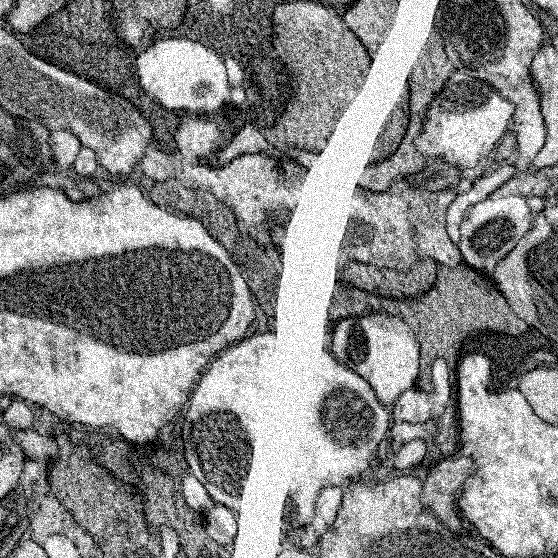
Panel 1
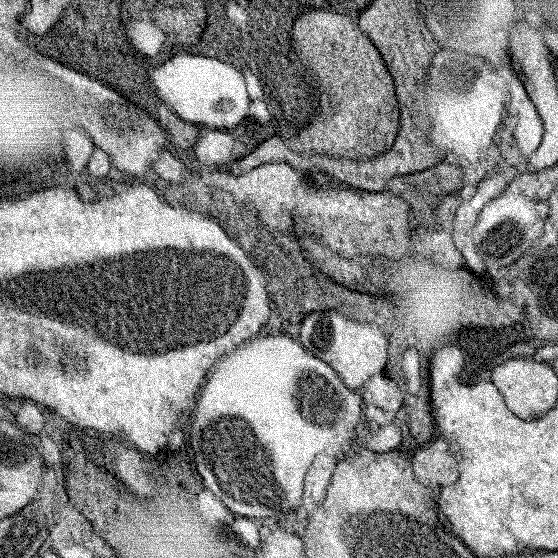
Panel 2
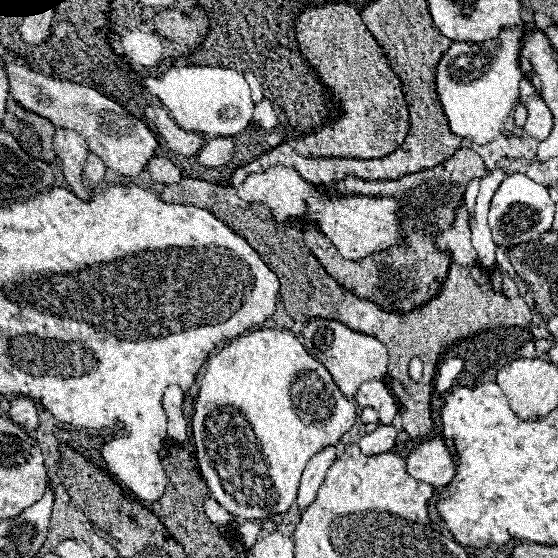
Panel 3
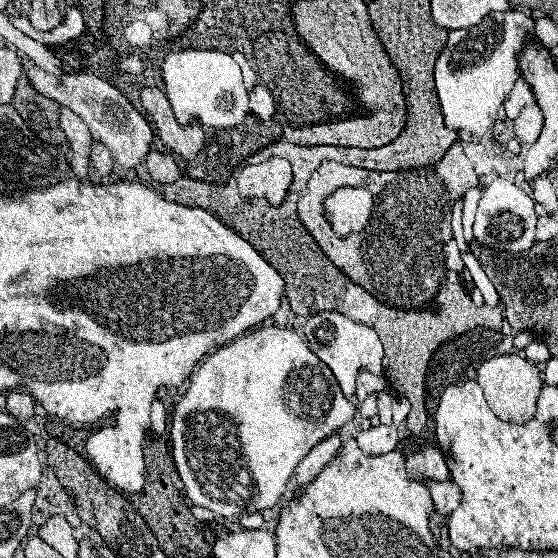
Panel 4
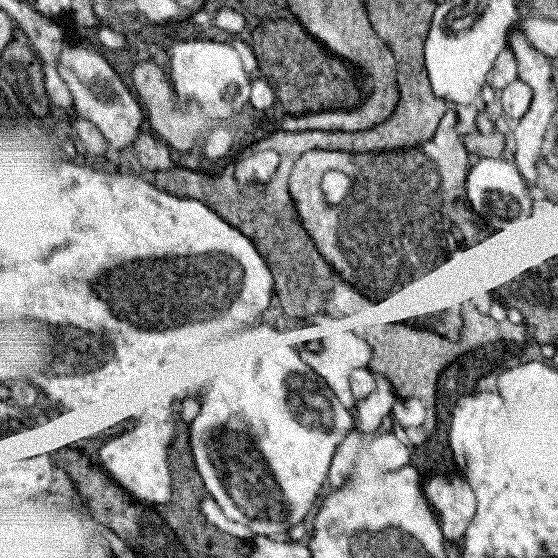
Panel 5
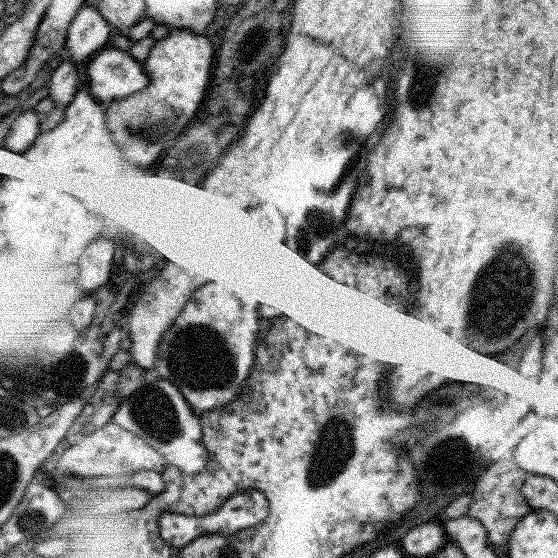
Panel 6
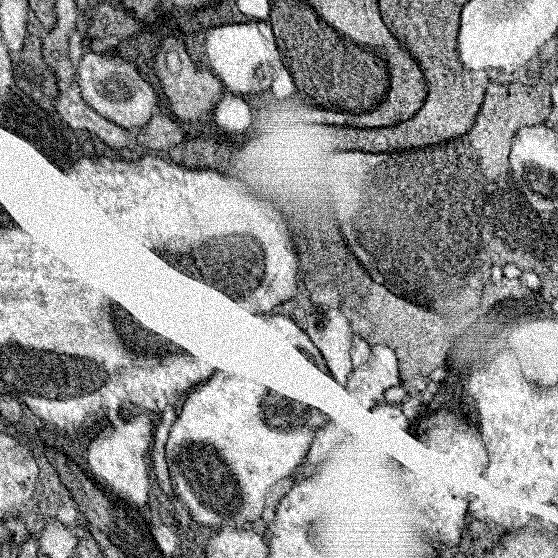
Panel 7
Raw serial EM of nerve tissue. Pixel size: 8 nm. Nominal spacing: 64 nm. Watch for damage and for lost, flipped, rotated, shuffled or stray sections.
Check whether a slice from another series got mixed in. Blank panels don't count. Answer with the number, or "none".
6

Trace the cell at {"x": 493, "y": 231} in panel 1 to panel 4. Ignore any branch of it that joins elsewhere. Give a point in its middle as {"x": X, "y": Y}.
{"x": 505, "y": 219}

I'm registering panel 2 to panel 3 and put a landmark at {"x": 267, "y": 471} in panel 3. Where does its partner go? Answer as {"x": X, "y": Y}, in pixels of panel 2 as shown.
{"x": 267, "y": 469}

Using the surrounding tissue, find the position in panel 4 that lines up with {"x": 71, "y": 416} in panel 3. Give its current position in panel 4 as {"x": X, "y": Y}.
{"x": 67, "y": 413}

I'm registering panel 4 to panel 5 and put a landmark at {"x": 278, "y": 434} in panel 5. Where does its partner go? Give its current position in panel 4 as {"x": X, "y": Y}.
{"x": 258, "y": 419}

